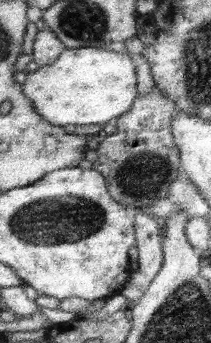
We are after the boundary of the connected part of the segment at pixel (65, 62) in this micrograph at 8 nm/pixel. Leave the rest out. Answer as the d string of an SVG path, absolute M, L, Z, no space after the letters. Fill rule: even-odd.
M84 47L78 49L65 49L60 57L53 63L45 66L39 66L34 72L29 72L27 79L22 84L24 87L24 95L32 101L32 105L36 107L36 111L40 112L44 119L54 123L56 126L62 127L73 127L75 125L92 125L96 124L103 127L105 124L111 121L111 119L118 119L120 116L127 114L132 110L136 98L140 95L139 93L139 72L136 71L135 60L130 53L118 53L106 48L96 48L96 47Z

